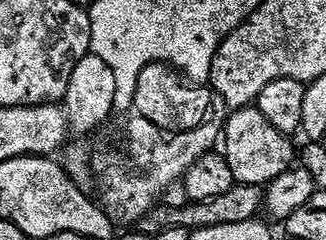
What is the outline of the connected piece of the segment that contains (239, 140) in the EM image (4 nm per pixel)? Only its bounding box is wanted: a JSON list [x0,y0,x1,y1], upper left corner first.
[221,105,295,185]

